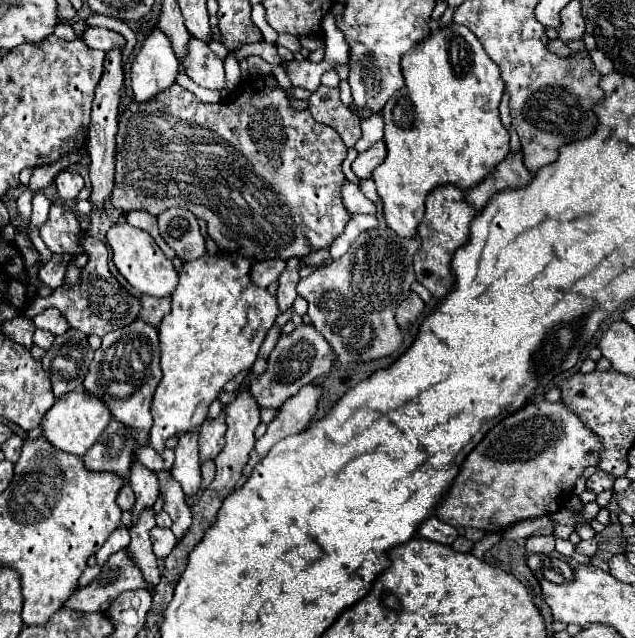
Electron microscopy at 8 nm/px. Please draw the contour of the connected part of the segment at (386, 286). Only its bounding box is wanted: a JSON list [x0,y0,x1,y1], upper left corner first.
[298,227,420,363]

